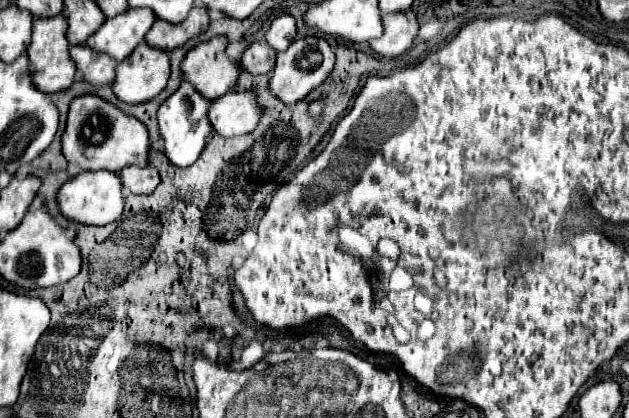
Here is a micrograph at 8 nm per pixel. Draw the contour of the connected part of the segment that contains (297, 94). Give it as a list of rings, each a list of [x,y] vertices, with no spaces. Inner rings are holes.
[[[307,36],[307,38],[295,38],[293,44],[285,52],[277,52],[277,62],[271,72],[271,78],[267,82],[269,94],[277,96],[285,104],[295,104],[303,100],[311,90],[315,90],[333,70],[335,64],[335,54],[327,40]]]

